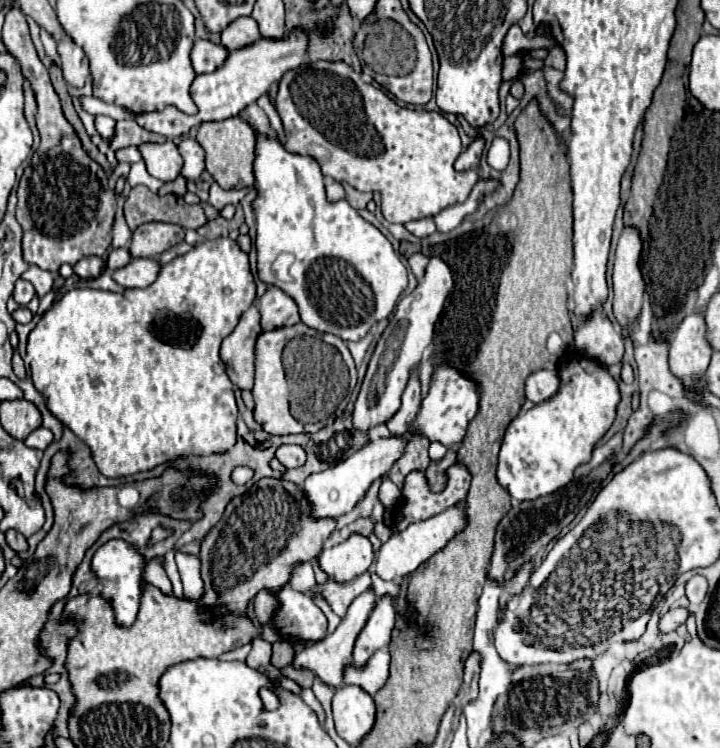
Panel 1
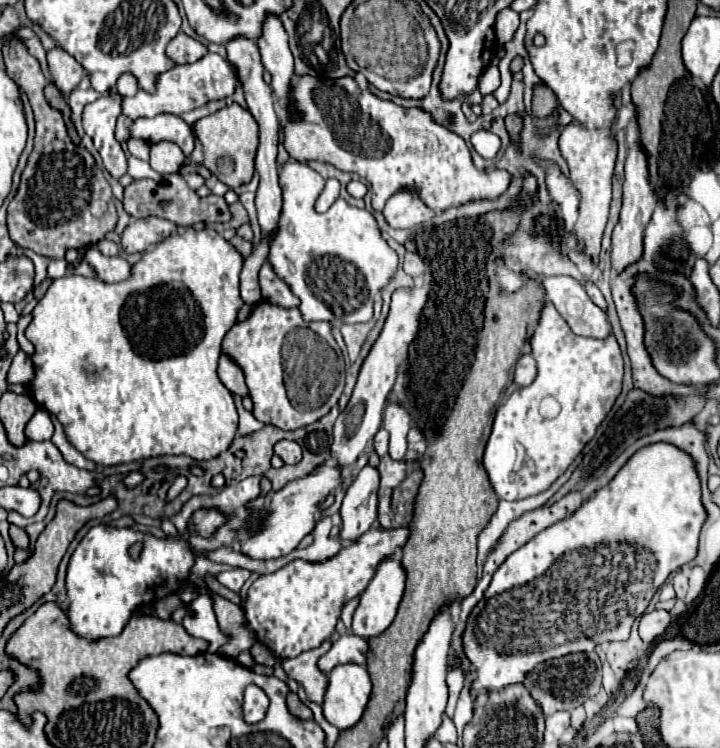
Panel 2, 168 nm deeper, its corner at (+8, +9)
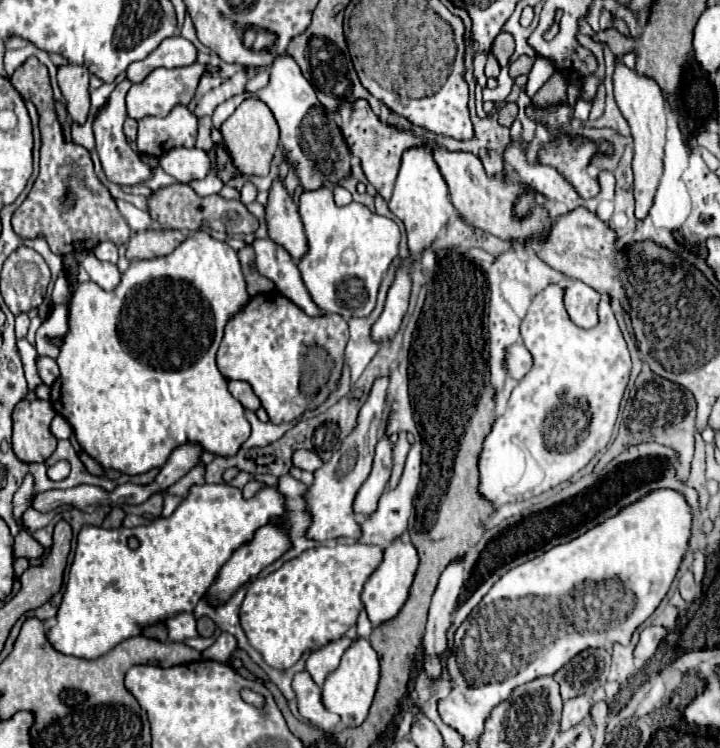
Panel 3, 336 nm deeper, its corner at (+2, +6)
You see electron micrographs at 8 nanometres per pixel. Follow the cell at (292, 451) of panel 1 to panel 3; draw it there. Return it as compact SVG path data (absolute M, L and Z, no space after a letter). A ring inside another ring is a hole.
M297 449L295 455L293 455L293 465L299 467L299 469L305 469L305 471L315 471L323 465L321 457L315 453L315 451L309 451L309 449Z

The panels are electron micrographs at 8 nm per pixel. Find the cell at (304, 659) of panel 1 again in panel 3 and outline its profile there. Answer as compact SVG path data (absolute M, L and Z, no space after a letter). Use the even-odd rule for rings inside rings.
M301 671L293 679L293 691L297 695L297 707L303 719L311 725L319 727L321 731L335 731L341 719L335 713L329 713L321 703L321 687L311 681L307 671Z

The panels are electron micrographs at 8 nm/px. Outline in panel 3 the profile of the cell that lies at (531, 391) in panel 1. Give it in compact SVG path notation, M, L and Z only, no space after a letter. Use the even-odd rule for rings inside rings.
M513 343L511 347L507 347L505 369L507 369L509 377L513 377L517 381L523 379L525 373L531 369L531 365L533 365L531 353L529 353L529 349L523 343Z

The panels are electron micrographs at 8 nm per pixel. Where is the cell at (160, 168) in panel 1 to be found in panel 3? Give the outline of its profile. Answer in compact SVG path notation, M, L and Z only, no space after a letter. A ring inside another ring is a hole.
M179 147L165 153L159 159L159 165L179 183L191 183L193 179L205 179L205 175L211 171L211 157L197 147Z

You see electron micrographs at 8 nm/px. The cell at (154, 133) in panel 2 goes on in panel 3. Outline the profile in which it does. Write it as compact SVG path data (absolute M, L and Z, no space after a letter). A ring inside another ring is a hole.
M175 105L167 117L143 117L139 121L139 153L161 157L161 151L193 147L197 141L199 119L185 105Z

